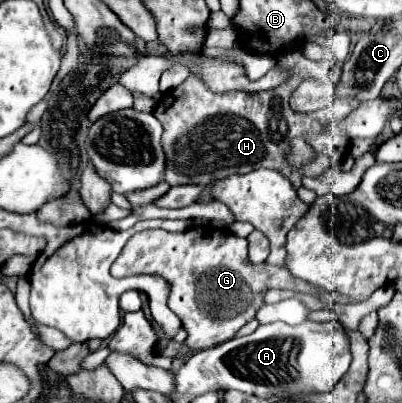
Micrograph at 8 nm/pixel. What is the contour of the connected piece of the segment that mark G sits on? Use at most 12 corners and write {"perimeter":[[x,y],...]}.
{"perimeter":[[194,225],[142,231],[112,276],[170,283],[168,307],[204,351],[256,317],[268,289],[356,303],[248,261],[248,241]]}

